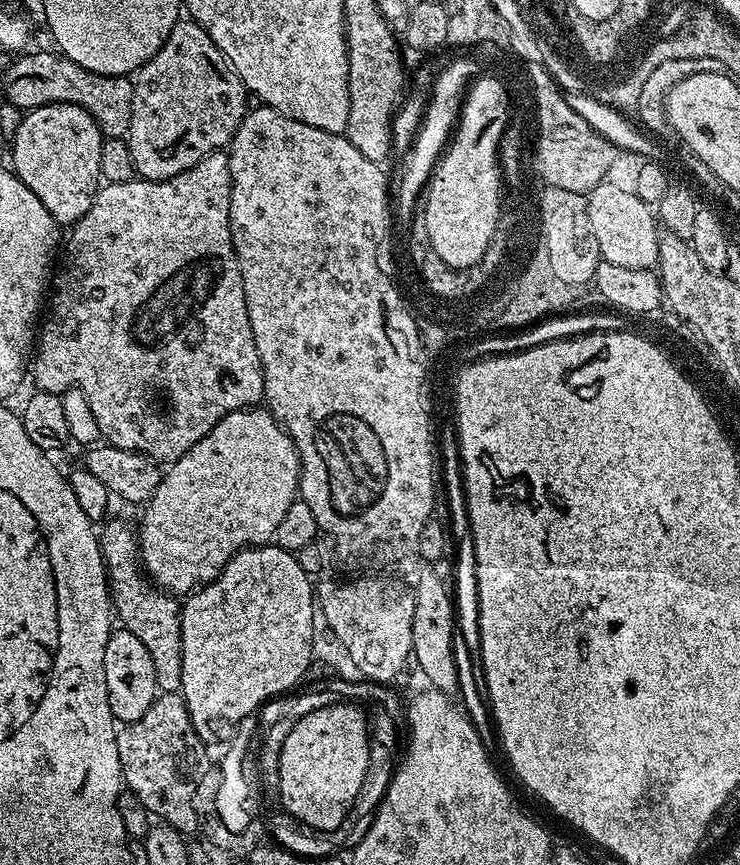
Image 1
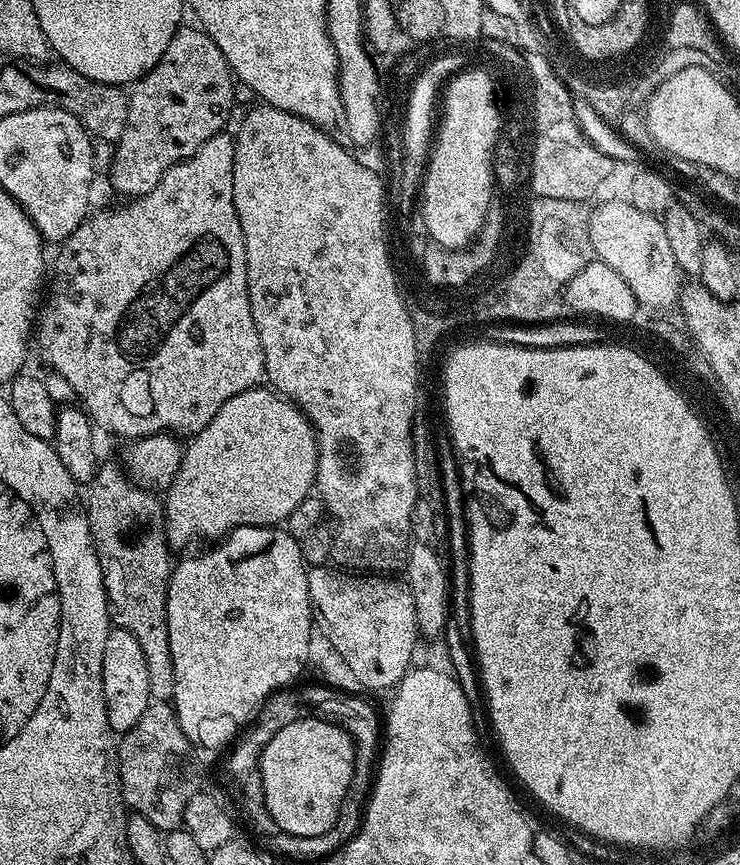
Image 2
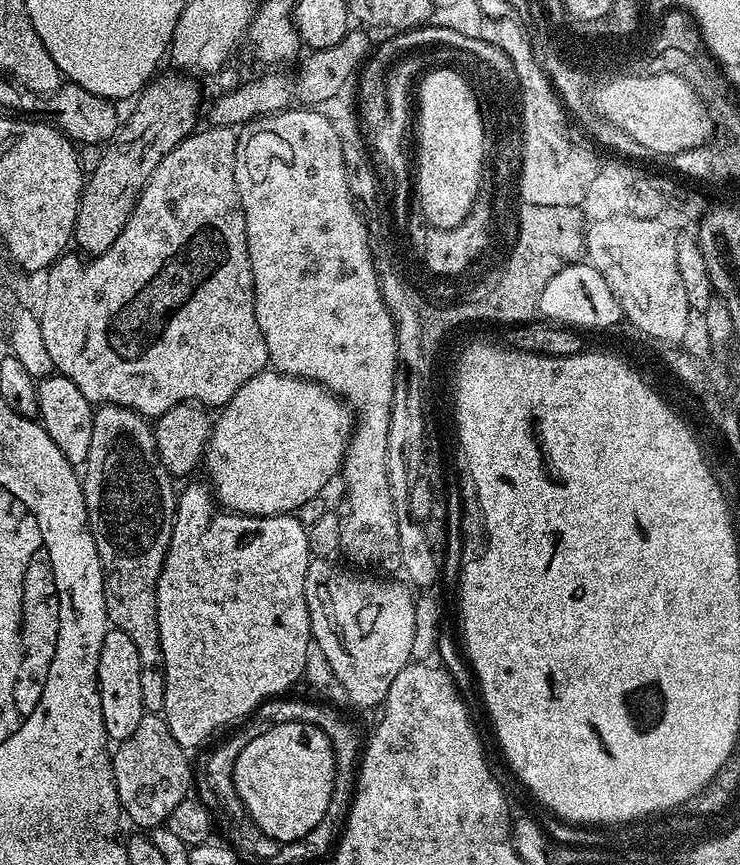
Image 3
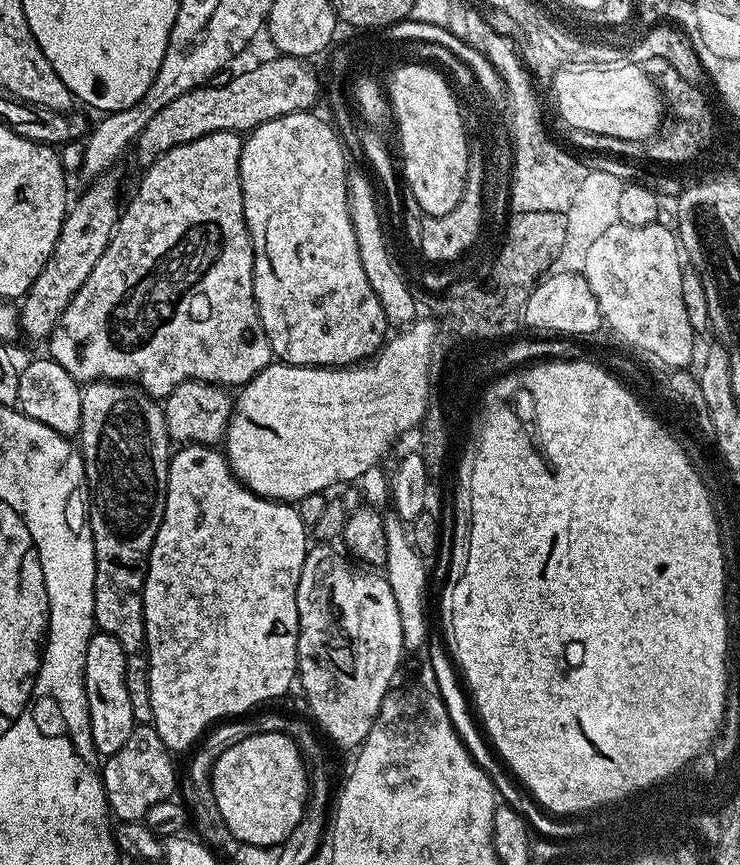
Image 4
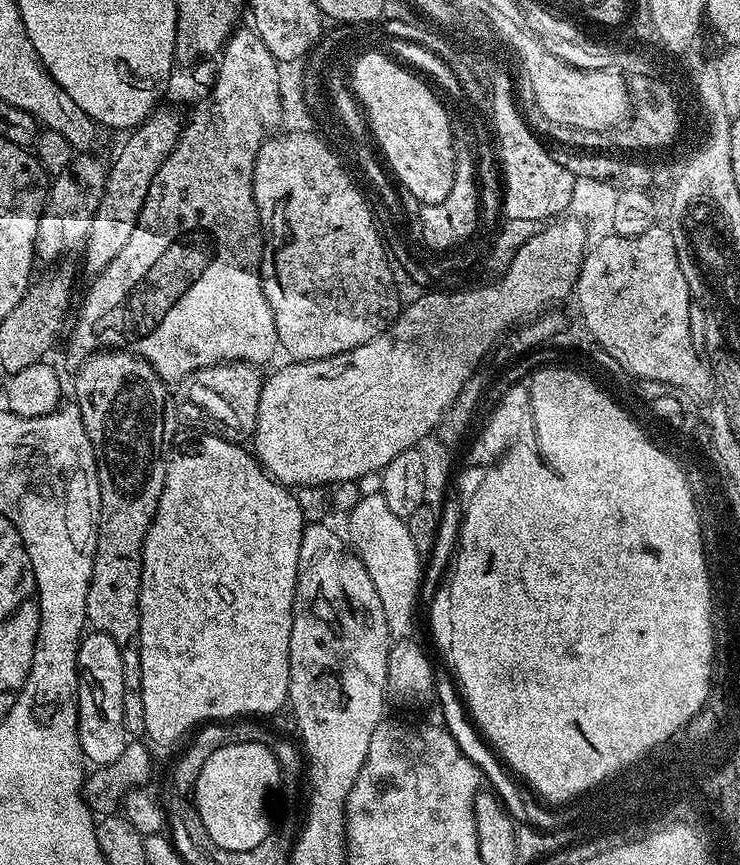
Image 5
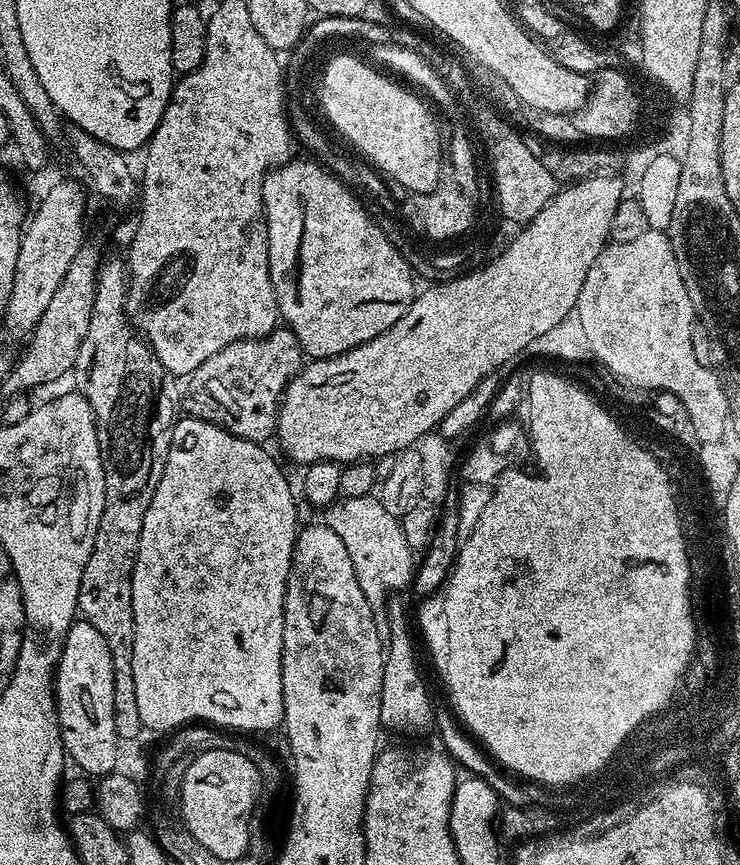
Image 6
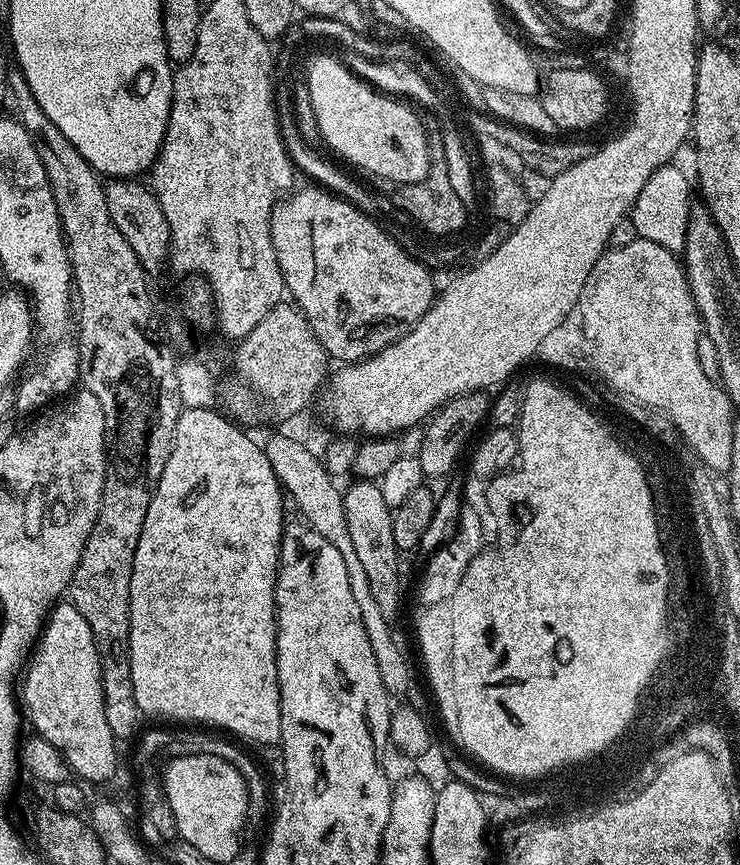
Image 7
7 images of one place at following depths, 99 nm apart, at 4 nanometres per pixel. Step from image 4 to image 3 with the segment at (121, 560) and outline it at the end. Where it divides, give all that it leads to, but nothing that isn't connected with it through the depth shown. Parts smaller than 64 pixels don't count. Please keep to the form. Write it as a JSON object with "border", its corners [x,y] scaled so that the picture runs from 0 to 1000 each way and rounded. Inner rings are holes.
{"border":[[[158,467],[134,468],[126,483],[122,523],[111,538],[111,558],[119,591],[119,612],[123,614],[130,610],[124,621],[141,660],[141,690],[147,723],[165,728],[165,733],[180,740],[192,775],[192,812],[196,824],[216,825],[220,824],[224,812],[224,786],[219,742],[214,733],[211,679],[230,631],[241,569],[236,563],[232,565],[234,551],[216,538],[205,496],[207,491],[181,474]]]}

